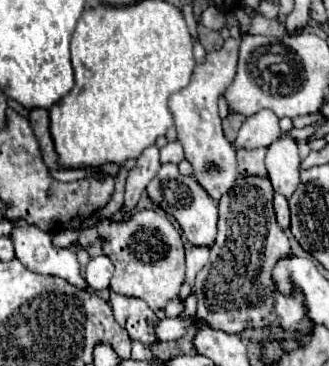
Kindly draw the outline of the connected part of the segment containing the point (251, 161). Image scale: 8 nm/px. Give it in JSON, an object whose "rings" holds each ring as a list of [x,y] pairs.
{"rings":[[[256,148],[256,150],[238,150],[238,172],[242,176],[266,176],[266,166],[264,166],[264,156],[266,148]]]}

